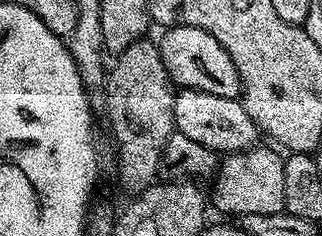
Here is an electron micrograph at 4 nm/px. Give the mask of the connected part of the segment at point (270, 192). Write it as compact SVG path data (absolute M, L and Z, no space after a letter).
M257 145L246 151L233 151L219 160L218 170L211 184L210 203L224 215L239 217L246 213L281 214L286 205L283 186L285 156L271 146Z

